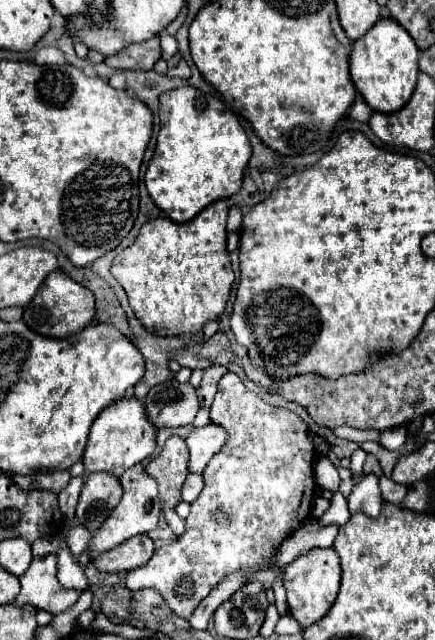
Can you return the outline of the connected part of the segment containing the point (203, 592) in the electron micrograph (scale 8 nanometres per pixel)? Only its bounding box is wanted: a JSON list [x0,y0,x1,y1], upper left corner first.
[125,373,313,619]

